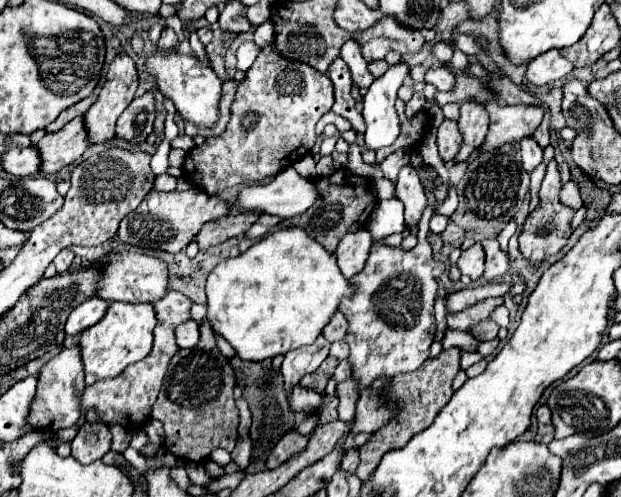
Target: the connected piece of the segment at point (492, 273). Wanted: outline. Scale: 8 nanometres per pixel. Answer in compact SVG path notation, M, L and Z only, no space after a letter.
M486 238L480 242L484 252L486 252L486 270L484 270L484 280L494 280L498 276L504 276L508 270L508 256L506 252L500 250L498 240Z

